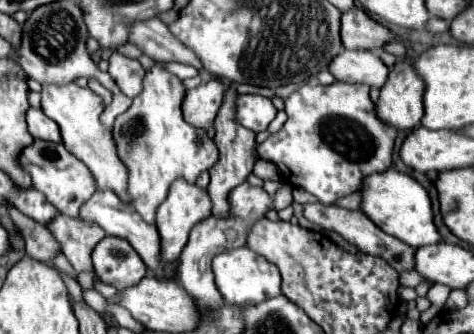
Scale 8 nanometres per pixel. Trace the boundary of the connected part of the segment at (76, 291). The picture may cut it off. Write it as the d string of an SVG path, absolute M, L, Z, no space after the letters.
M60 273L60 275L68 288L72 300L75 300L75 302L83 301L82 289L77 280L72 279L63 273Z

